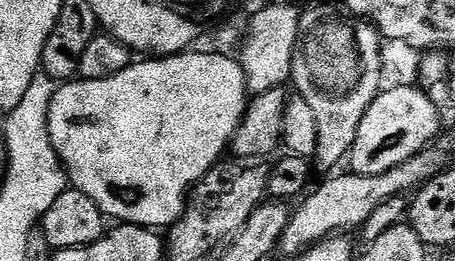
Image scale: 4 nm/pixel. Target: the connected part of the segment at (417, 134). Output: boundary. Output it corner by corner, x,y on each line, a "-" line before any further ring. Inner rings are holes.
415,86
399,87
395,90
379,92
378,97
364,111
364,119
360,119
360,131
356,131
356,143
352,143
348,158
348,169
360,175
384,175
384,171
392,171
392,167
400,167
404,159
412,159
422,149
431,144
430,141
438,133
438,109
434,101
421,88

